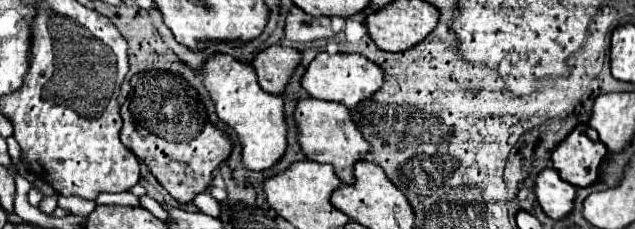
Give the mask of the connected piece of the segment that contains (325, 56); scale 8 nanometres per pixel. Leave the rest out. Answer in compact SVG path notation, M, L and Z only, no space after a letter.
M319 53L301 77L301 87L315 99L337 101L347 107L355 107L359 101L371 97L383 85L383 71L369 59L355 53Z

